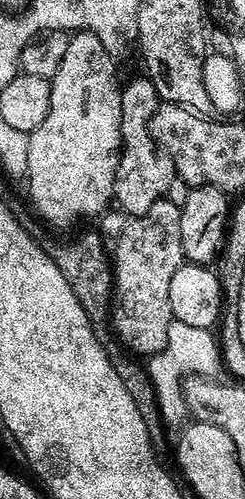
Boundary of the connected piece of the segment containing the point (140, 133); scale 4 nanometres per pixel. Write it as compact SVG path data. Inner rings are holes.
M146 77L131 79L122 84L121 97L121 129L119 130L119 164L115 174L114 202L124 211L124 216L134 217L149 213L158 199L166 196L169 185L177 178L173 161L159 148L151 136L151 122L155 110L159 108L160 98L153 81Z

